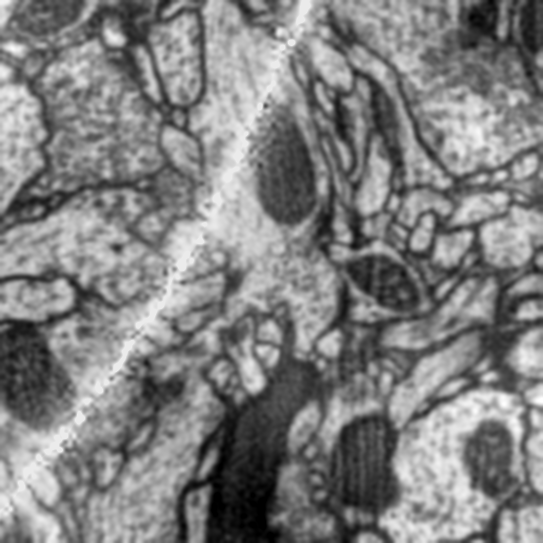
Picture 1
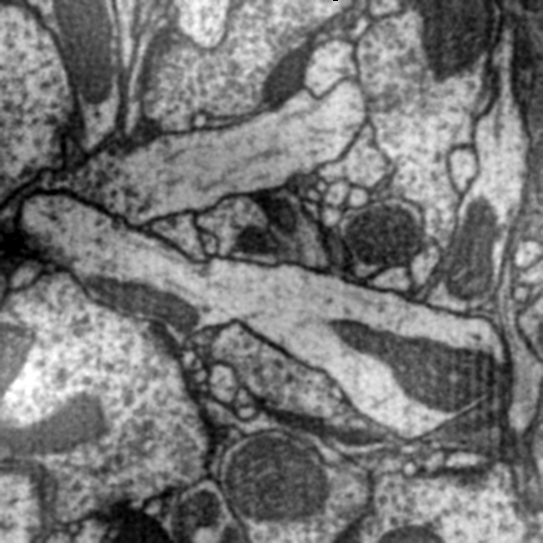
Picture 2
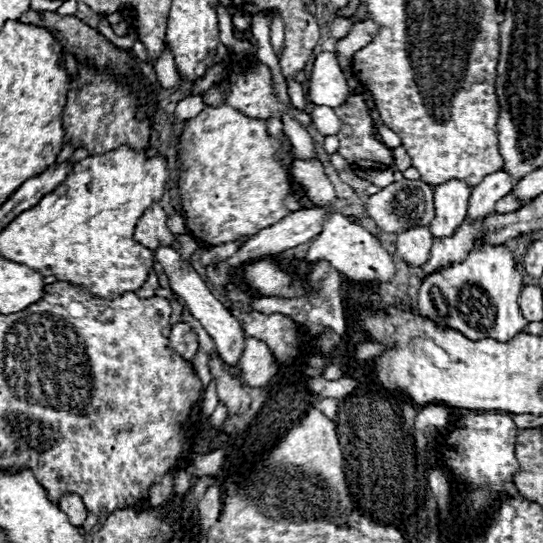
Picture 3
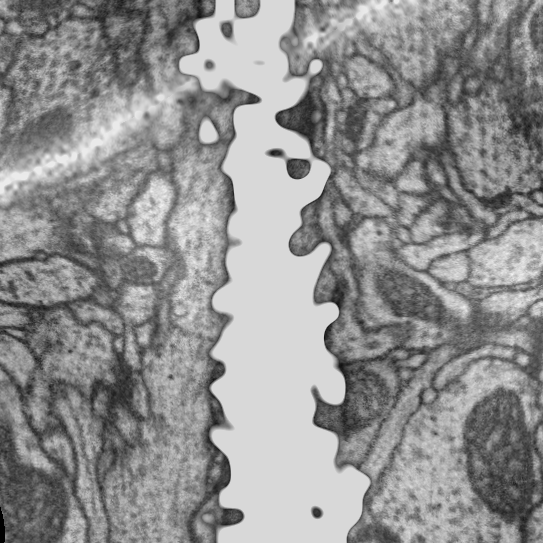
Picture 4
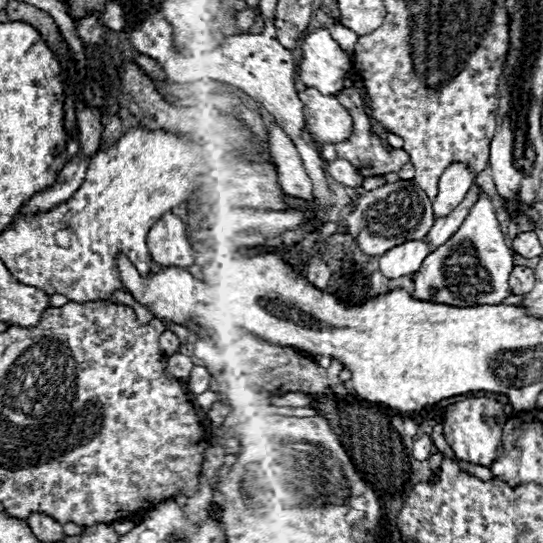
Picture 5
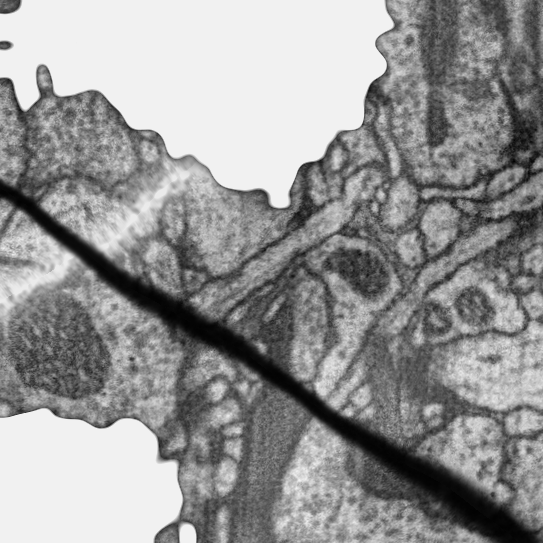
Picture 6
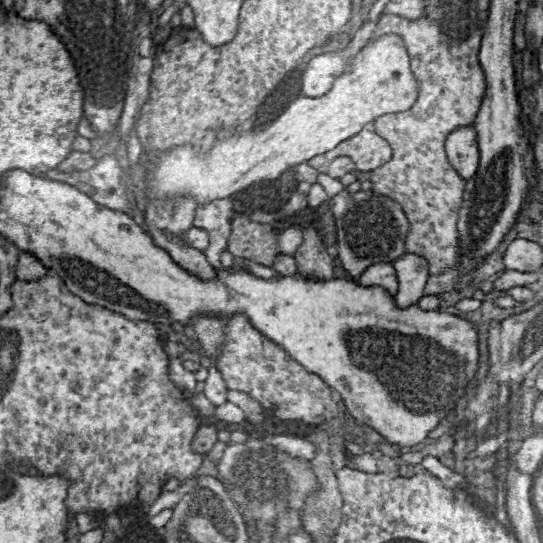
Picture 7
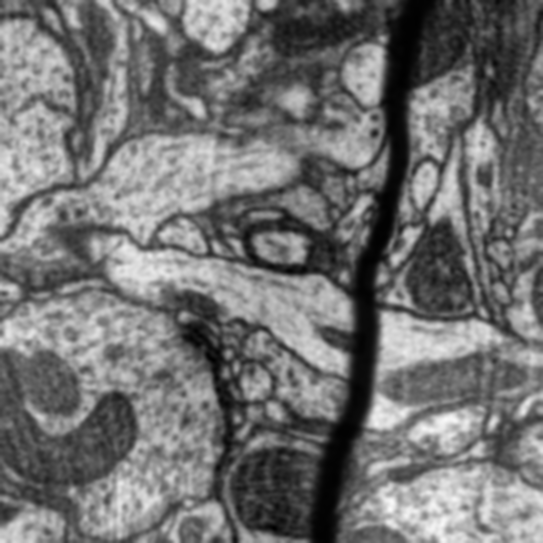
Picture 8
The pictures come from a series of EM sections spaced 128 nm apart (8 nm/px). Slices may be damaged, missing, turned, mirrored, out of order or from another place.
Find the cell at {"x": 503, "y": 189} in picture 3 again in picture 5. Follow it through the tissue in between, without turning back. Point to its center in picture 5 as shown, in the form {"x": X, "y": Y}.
{"x": 442, "y": 229}

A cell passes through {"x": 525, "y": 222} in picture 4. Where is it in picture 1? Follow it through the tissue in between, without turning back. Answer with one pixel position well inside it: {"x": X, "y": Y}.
{"x": 505, "y": 243}

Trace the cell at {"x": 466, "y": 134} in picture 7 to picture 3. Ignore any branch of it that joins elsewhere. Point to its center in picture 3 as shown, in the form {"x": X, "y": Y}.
{"x": 452, "y": 200}

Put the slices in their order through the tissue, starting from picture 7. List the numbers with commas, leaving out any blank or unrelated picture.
7, 2, 8, 5, 3, 6, 1, 4

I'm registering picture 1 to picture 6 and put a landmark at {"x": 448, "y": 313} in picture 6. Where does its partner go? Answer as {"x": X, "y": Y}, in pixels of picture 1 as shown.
{"x": 466, "y": 305}

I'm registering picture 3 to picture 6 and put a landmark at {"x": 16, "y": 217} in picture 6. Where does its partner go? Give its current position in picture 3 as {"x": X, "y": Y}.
{"x": 13, "y": 233}

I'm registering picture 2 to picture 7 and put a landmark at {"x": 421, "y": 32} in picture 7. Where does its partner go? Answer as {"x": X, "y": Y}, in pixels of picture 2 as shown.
{"x": 424, "y": 36}

